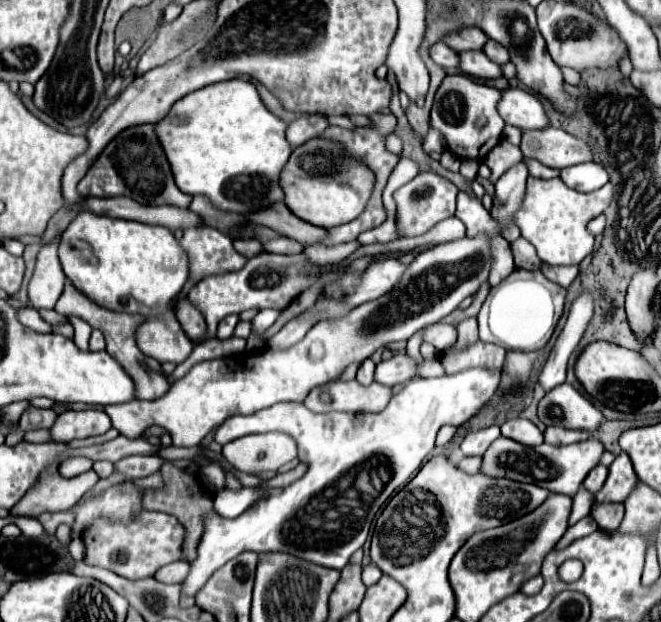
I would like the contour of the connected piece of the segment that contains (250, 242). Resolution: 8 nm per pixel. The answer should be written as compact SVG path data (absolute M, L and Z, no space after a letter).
M235 239L233 244L247 244L247 258L251 258L263 251L262 243L257 239Z

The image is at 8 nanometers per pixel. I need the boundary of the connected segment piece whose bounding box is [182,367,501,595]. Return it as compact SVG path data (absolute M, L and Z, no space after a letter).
M466 369L454 375L442 377L414 377L406 387L402 387L388 403L388 407L380 413L312 413L302 403L278 403L268 409L262 409L254 415L234 415L216 429L214 441L226 445L232 439L242 435L266 433L266 431L284 431L292 435L298 443L300 461L308 463L308 471L304 477L284 487L282 493L260 499L254 507L246 509L236 519L224 519L220 515L206 515L206 531L198 545L198 557L192 561L192 569L182 583L184 595L196 595L196 591L208 581L208 577L220 569L226 561L240 555L242 551L256 553L290 553L294 557L306 559L310 563L344 569L354 551L358 551L374 521L378 509L390 499L396 489L402 489L422 467L428 453L434 449L436 433L442 425L462 425L472 415L480 411L482 405L490 401L494 391L498 389L501 371L498 369Z

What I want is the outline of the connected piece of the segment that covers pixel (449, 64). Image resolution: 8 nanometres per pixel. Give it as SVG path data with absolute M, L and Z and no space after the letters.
M444 41L436 43L432 49L430 49L430 57L442 65L444 69L458 69L458 53L454 49L450 49Z

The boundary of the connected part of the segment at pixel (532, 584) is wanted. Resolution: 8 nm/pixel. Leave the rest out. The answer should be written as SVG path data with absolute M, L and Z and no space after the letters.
M536 575L536 577L528 579L528 581L520 587L520 591L522 591L524 595L536 595L540 589L542 589L542 575Z

